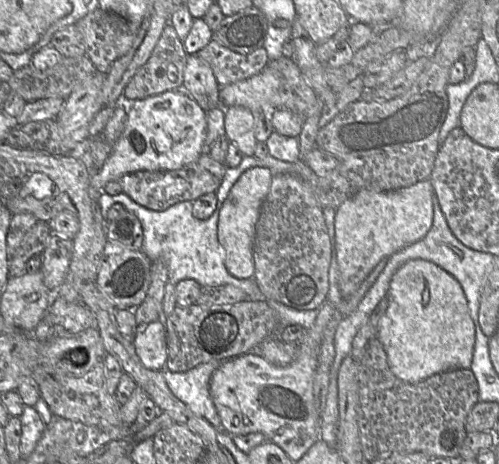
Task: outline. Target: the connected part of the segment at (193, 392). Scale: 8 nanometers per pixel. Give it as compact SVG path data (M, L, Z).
M210 361L186 372L164 371L165 382L172 394L218 430L222 430L221 419L210 396L209 381L221 362Z

